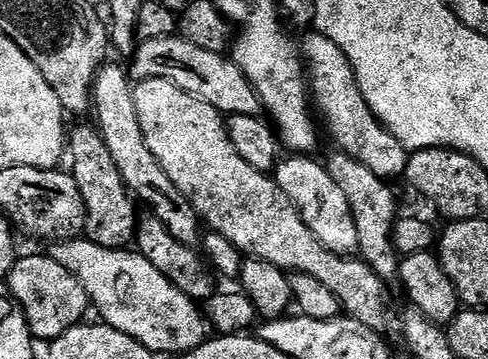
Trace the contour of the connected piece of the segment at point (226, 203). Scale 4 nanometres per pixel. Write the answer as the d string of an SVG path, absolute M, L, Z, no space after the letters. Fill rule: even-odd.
M143 80L133 89L135 111L139 114L139 126L143 126L143 138L147 138L147 146L155 158L159 158L159 166L167 170L167 178L183 190L183 194L195 206L198 216L212 231L223 234L230 242L246 256L254 260L271 262L284 268L286 273L302 272L311 274L311 278L323 282L335 298L339 298L344 315L352 316L354 320L363 322L363 326L385 330L389 324L389 300L385 297L386 281L380 280L367 266L364 260L351 256L340 256L327 250L307 230L303 218L299 218L299 210L283 194L272 175L255 170L255 166L247 166L235 146L231 146L231 138L227 120L222 113L216 112L206 100L187 94L187 90L179 90L169 80Z

